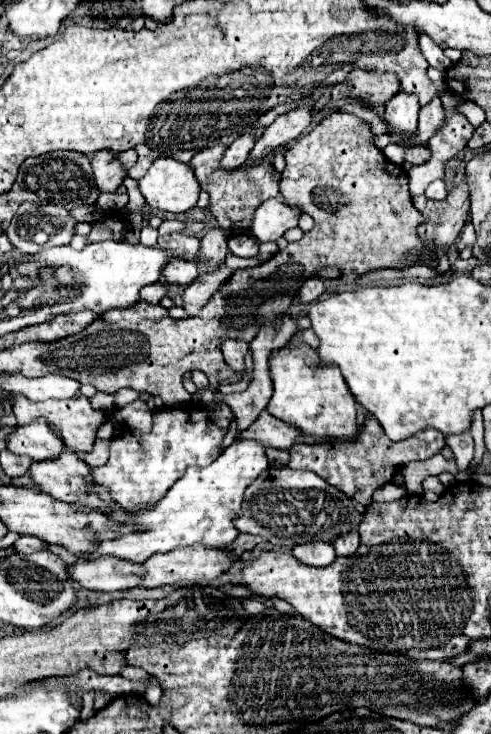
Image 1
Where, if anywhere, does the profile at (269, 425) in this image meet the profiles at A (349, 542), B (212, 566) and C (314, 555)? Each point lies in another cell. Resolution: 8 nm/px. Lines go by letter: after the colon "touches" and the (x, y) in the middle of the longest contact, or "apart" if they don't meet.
A: apart
B: apart
C: apart

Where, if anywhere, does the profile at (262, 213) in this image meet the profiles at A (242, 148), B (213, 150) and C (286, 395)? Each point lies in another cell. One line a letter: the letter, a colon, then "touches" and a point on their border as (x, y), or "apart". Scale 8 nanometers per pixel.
A: apart
B: touches (253, 214)
C: apart

